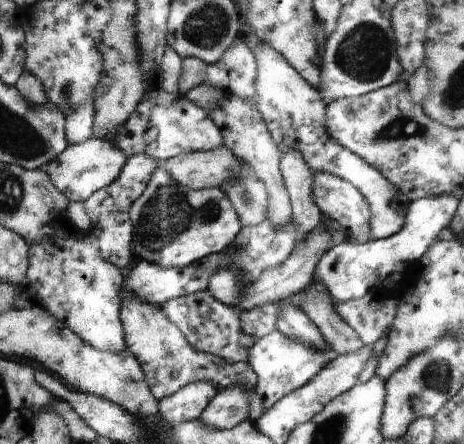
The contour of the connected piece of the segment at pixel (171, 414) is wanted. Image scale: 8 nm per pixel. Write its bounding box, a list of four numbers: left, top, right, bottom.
[159,383,218,425]

